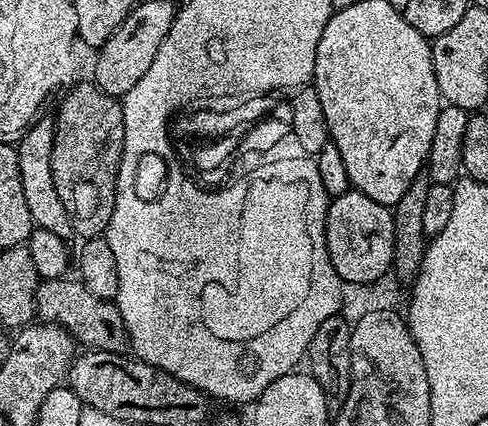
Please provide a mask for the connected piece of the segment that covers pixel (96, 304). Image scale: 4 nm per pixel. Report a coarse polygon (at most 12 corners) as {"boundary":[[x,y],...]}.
{"boundary":[[70,277],[45,278],[40,323],[60,326],[80,347],[127,354],[114,301]]}

